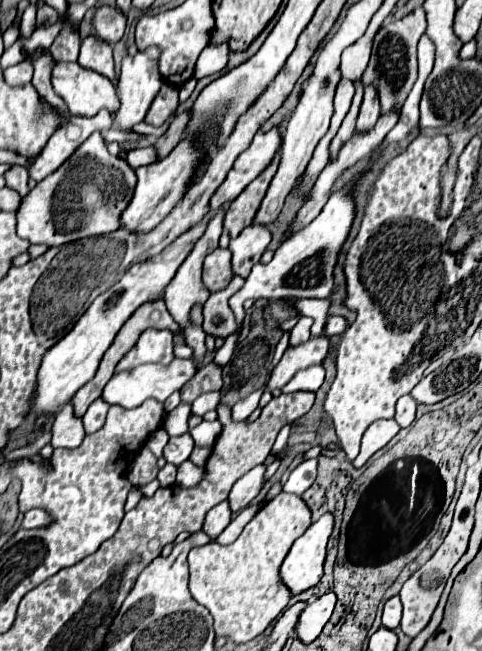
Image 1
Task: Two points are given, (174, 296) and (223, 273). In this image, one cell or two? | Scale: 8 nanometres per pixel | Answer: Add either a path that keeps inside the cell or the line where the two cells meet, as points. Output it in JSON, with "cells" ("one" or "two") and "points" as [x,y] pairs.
{"cells":"two","points":[[211,294],[204,287],[201,280],[203,262],[206,255],[219,248]]}

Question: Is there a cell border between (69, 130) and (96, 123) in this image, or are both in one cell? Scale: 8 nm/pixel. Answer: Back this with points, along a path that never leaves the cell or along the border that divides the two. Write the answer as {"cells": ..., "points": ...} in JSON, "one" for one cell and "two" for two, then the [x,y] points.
{"cells":"one","points":[[79,139],[84,134]]}

